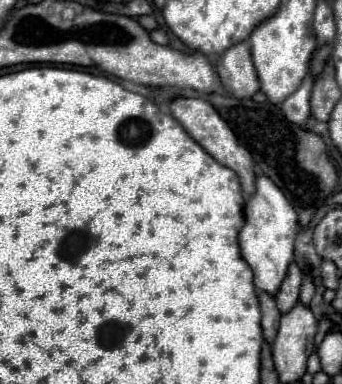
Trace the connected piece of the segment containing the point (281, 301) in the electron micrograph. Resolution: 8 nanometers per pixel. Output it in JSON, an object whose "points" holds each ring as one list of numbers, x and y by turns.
{"points":[[290,264,288,274,280,286,280,292,276,294,276,306,282,314,286,314,288,310,292,310,292,306,298,304,300,284,302,284,302,272,296,264]]}

